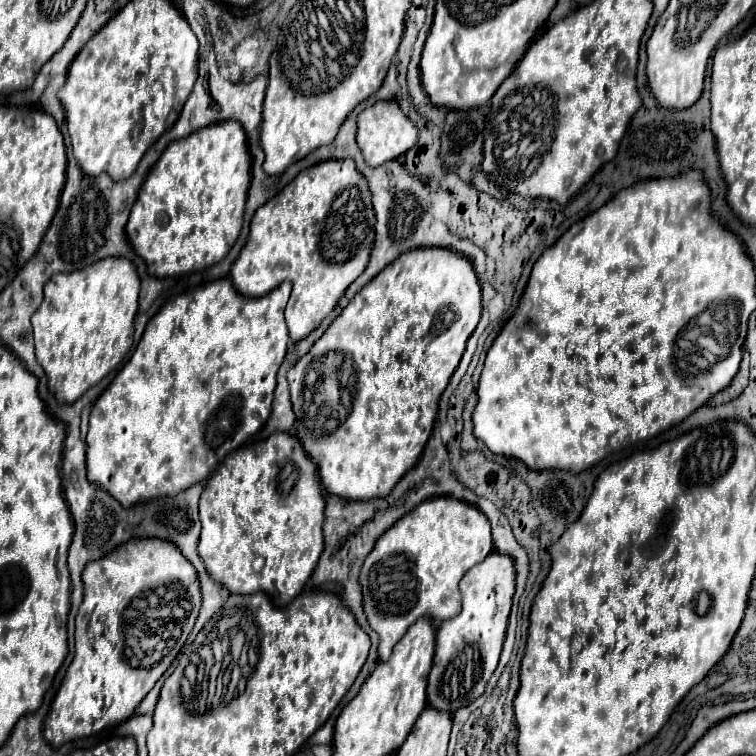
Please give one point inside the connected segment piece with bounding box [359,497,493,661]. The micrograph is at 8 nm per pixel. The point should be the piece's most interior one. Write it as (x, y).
(414, 570)

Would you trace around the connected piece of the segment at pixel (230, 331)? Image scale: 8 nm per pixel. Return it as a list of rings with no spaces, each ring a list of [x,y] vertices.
[[[229,277],[217,279],[213,283],[207,283],[203,287],[197,287],[193,293],[177,295],[170,298],[147,323],[143,337],[131,355],[131,359],[123,365],[123,369],[115,375],[111,385],[101,393],[101,397],[95,401],[89,417],[89,433],[87,433],[87,477],[89,481],[97,483],[99,487],[107,489],[123,507],[133,505],[137,501],[149,501],[155,497],[167,497],[175,495],[193,483],[205,481],[213,469],[237,447],[241,447],[249,437],[253,437],[271,415],[271,403],[273,403],[273,391],[275,391],[275,377],[279,371],[279,365],[285,359],[287,349],[287,325],[283,319],[283,311],[287,305],[291,293],[291,283],[283,281],[279,287],[275,287],[271,293],[263,297],[243,297],[233,285]]]

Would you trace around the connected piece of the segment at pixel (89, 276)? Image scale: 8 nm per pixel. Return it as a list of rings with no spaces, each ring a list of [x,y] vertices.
[[[107,257],[81,271],[57,273],[45,283],[45,299],[31,317],[31,325],[35,337],[35,357],[45,369],[49,389],[55,393],[59,403],[77,401],[87,389],[97,385],[109,371],[113,371],[119,361],[127,355],[133,343],[133,319],[137,315],[137,297],[137,267],[125,257]]]

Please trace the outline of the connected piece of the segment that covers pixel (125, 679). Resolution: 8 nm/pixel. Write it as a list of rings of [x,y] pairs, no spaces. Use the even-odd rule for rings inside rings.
[[[155,537],[131,539],[103,559],[89,563],[83,571],[83,585],[85,597],[75,619],[75,657],[43,723],[43,735],[53,747],[89,737],[131,717],[185,645],[201,607],[197,571],[175,545]]]

